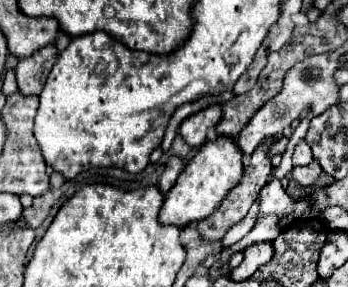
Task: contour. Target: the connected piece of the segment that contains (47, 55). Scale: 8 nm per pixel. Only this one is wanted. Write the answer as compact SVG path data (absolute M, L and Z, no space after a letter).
M48 45L36 53L32 53L30 57L24 57L18 61L16 67L16 83L18 83L18 91L22 95L40 95L46 77L52 69L52 65L56 63L58 51L54 45Z

